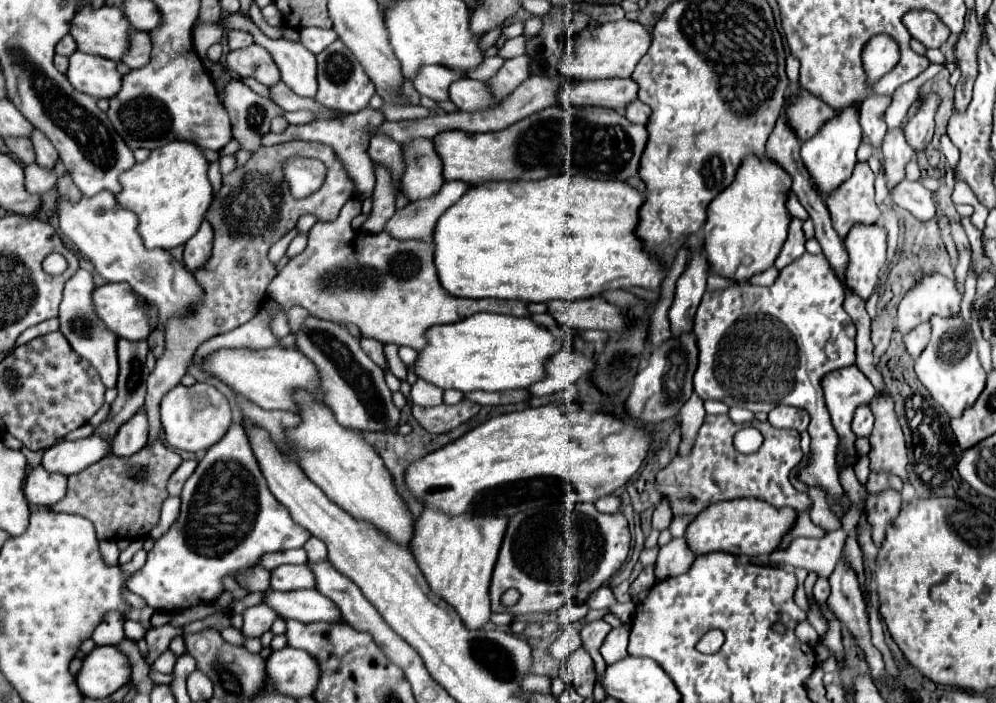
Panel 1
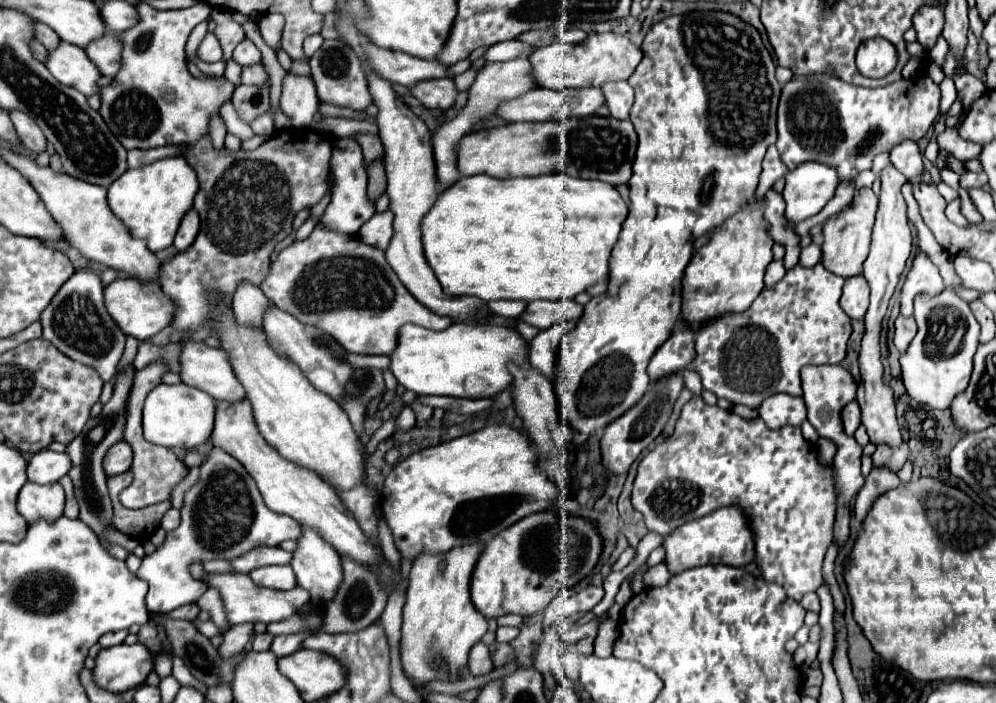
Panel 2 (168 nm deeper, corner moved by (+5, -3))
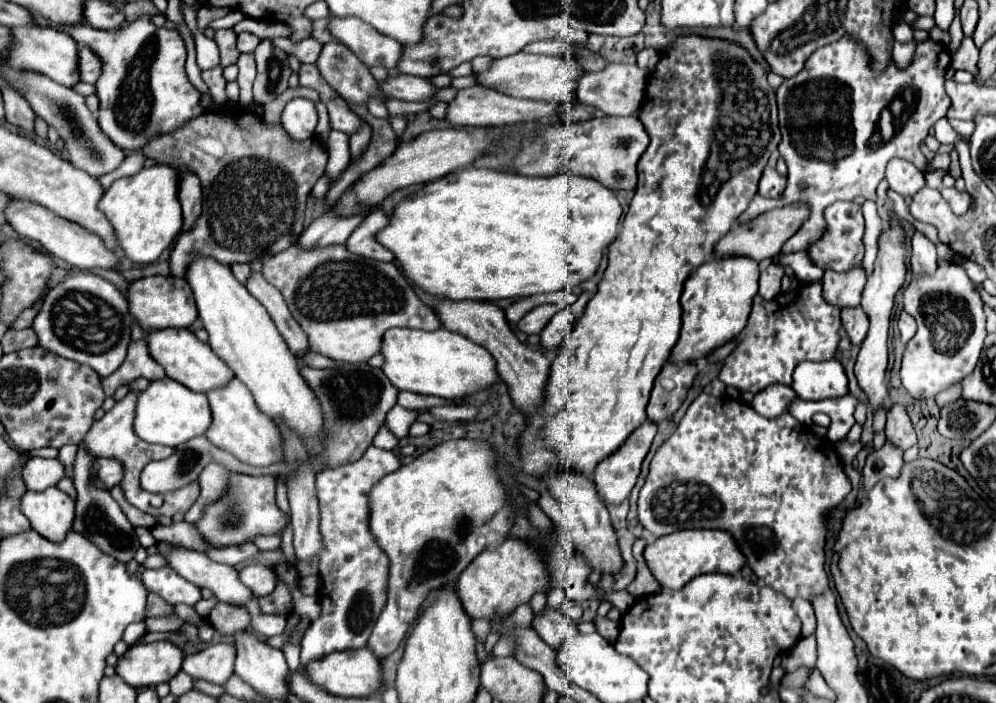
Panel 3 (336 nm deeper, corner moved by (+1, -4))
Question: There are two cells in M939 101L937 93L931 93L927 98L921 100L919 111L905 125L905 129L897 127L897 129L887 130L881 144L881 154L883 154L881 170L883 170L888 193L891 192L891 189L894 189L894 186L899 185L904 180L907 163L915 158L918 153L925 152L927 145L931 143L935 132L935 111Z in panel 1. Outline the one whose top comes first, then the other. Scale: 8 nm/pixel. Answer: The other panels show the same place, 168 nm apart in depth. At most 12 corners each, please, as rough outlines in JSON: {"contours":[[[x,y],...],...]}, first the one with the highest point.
{"contours":[[[937,93],[923,98],[903,129],[916,155],[925,152],[935,132]],[[901,127],[887,130],[881,170],[887,192],[905,178],[916,157]]]}

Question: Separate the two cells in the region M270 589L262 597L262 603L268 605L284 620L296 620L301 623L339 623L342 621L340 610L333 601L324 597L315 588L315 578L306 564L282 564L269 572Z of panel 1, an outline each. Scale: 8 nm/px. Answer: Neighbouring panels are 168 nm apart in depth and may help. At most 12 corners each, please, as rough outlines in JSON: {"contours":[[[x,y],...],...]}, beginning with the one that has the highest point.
{"contours":[[[282,564],[269,572],[270,587],[290,592],[315,589],[306,564]],[[270,588],[262,603],[304,624],[342,621],[316,588]]]}

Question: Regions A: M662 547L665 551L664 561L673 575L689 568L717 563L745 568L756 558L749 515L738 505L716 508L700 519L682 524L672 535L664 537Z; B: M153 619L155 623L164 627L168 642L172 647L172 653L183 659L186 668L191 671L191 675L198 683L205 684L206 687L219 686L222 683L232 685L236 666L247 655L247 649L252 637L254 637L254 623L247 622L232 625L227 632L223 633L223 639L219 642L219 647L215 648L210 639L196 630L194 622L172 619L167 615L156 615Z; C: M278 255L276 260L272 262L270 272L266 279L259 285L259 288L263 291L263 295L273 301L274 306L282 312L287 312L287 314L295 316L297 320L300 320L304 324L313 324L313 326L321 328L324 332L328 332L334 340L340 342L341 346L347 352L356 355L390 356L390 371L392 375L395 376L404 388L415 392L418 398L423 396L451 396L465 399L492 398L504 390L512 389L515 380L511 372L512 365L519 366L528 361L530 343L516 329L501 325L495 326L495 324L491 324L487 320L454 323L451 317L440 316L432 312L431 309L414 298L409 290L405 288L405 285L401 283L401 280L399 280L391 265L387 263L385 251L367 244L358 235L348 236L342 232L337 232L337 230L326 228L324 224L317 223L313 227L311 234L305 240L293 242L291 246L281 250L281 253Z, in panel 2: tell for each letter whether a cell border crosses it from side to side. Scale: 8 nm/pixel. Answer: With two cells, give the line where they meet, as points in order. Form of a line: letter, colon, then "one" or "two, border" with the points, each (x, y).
A: one
B: two, border (218, 648), (218, 651), (223, 656), (231, 656), (235, 652), (243, 649), (246, 650)
C: two, border (454, 323), (444, 329), (430, 329), (406, 323), (398, 332), (398, 341), (390, 355)

